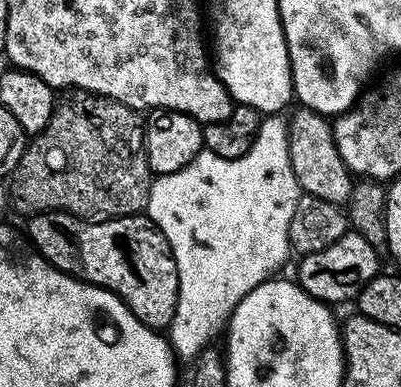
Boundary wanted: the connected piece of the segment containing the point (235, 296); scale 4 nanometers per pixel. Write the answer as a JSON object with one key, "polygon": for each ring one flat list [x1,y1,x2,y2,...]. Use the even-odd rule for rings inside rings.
{"polygon":[[269,114,261,121,257,140,239,158,219,158,219,154,203,150,187,166,166,176,157,176,149,188,145,212,149,220,167,238,175,258,179,286,177,305,167,329,167,339,174,357,181,362,193,362,217,335,222,335,235,306,255,286,270,279,291,256,289,231,295,206,303,195,289,157,289,126,277,114]]}

